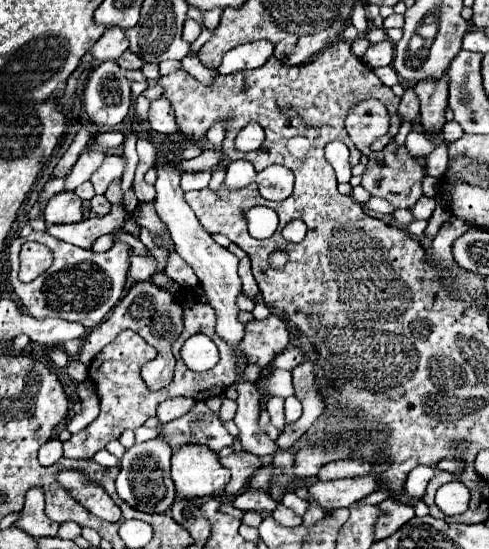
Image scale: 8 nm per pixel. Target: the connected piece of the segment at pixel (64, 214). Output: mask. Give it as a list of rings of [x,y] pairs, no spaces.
[[[59,192],[47,202],[45,220],[47,224],[75,224],[83,220],[81,198],[73,192]]]

